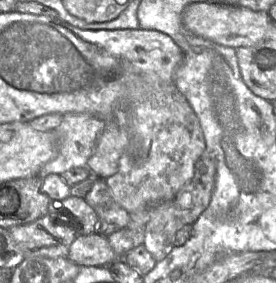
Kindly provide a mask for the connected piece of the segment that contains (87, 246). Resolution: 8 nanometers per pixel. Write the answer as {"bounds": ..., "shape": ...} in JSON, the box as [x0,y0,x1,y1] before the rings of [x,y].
{"bounds":[67,233,118,266],"shape":[[[97,233],[78,235],[70,246],[67,259],[78,266],[109,266],[118,256],[107,237]]]}

